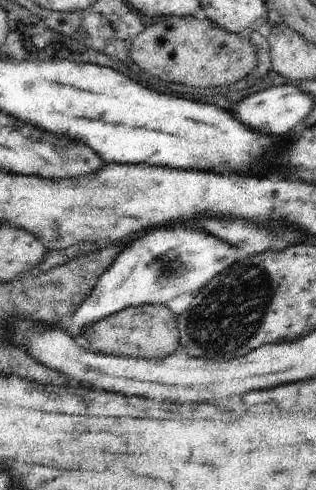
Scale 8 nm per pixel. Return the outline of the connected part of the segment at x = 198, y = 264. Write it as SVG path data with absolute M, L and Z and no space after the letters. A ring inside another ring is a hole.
M170 225L168 229L166 227L156 227L156 229L150 229L144 237L140 237L138 241L134 241L134 243L130 243L118 257L114 258L113 264L98 278L96 285L92 288L90 295L84 299L84 301L78 306L78 309L74 313L74 319L72 325L66 329L66 331L74 337L74 339L81 344L85 344L85 327L93 324L95 321L100 321L102 318L107 318L110 314L116 313L118 310L123 310L124 308L130 306L141 306L144 304L162 304L166 306L168 301L172 301L172 299L176 299L176 297L180 297L182 293L194 293L194 291L198 291L198 289L202 289L202 287L206 287L210 281L212 281L212 277L214 275L218 275L218 273L222 273L226 267L230 267L232 263L236 263L240 259L240 249L238 247L234 247L234 245L230 245L228 241L222 241L222 239L218 239L218 237L214 237L214 235L210 235L210 233L206 233L206 231L200 231L200 229L192 229L192 227L186 227L186 225Z

